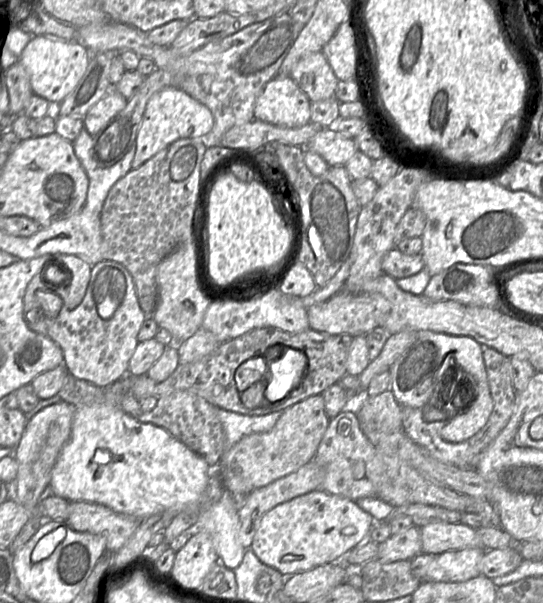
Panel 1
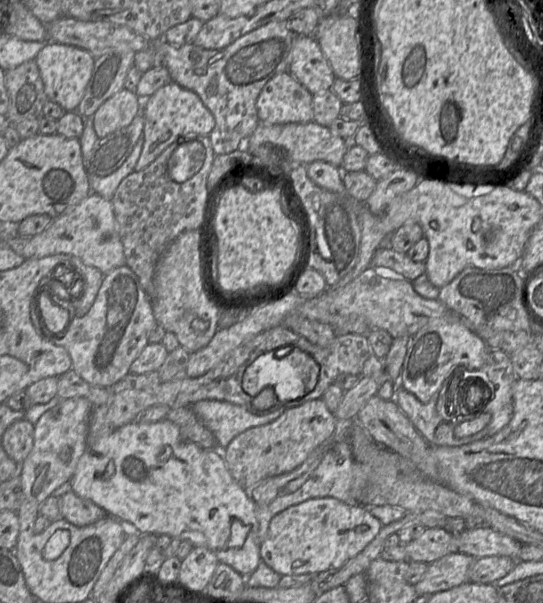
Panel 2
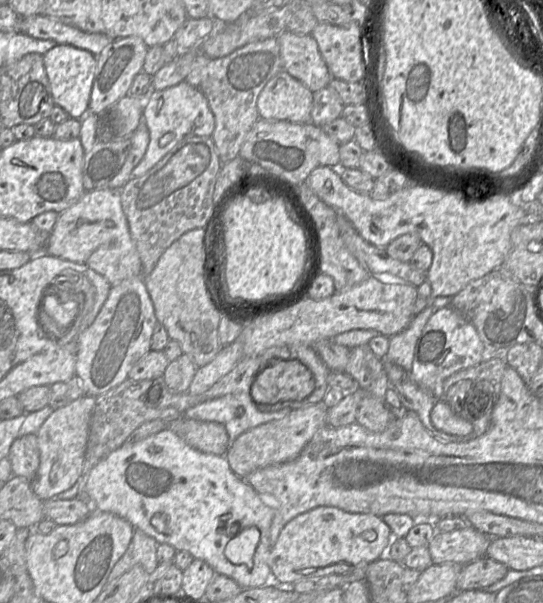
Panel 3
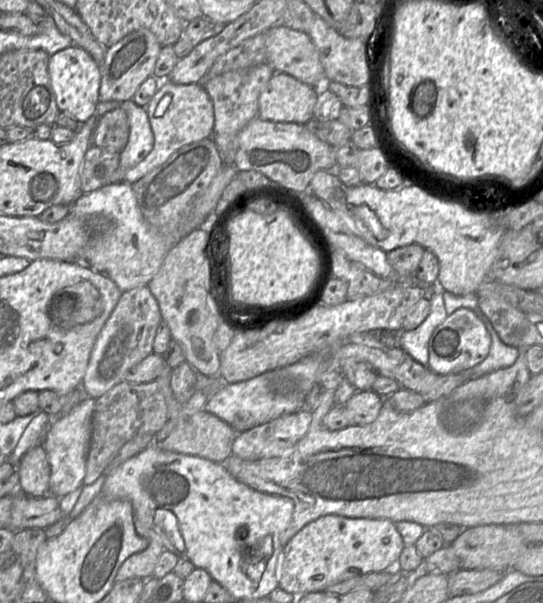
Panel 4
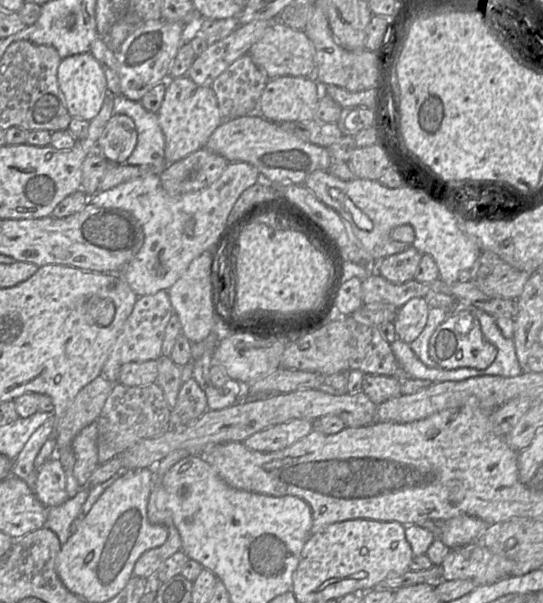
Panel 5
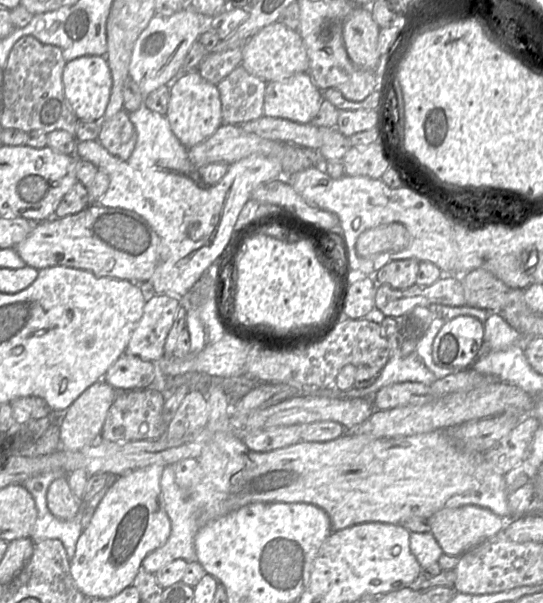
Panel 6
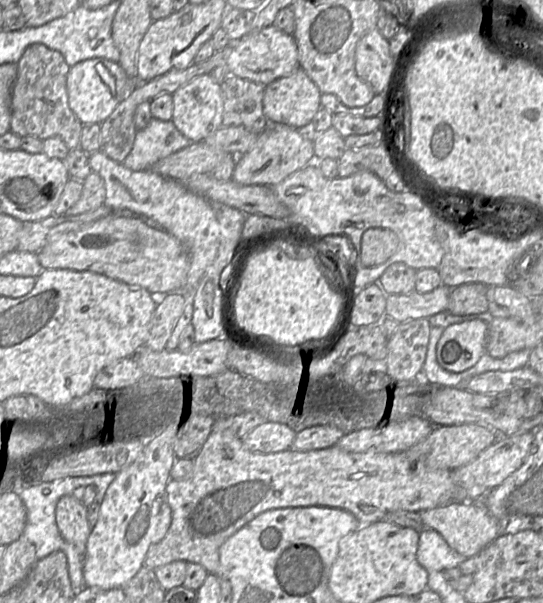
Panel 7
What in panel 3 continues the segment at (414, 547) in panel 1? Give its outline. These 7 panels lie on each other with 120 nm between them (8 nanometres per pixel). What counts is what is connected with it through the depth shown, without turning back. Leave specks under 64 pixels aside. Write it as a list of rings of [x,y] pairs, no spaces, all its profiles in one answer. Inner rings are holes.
[[[468,525],[452,532],[437,531],[427,546],[433,564],[455,562],[466,565],[487,557],[490,541],[490,536]]]

